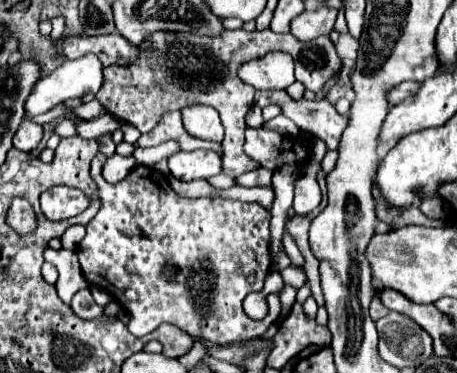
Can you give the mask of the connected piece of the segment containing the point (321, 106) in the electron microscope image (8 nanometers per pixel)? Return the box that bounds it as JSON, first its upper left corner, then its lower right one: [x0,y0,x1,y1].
[258,91,348,149]

